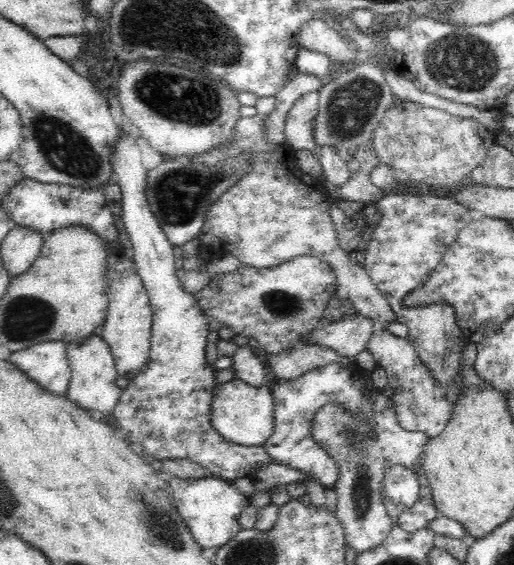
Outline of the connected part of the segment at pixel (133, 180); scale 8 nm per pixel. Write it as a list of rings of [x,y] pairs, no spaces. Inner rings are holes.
[[[122,132],[120,140],[116,141],[113,146],[110,158],[116,184],[120,186],[122,192],[122,198],[119,200],[122,208],[121,221],[133,244],[132,259],[139,276],[144,281],[144,287],[146,287],[152,307],[151,348],[148,362],[136,373],[134,378],[129,380],[127,386],[121,389],[113,418],[120,424],[120,428],[126,434],[126,440],[132,446],[140,444],[146,454],[150,454],[160,461],[177,458],[188,459],[210,471],[210,475],[213,477],[219,477],[226,481],[234,482],[236,479],[251,477],[251,475],[255,479],[258,466],[262,466],[264,463],[274,463],[271,462],[264,445],[242,446],[234,442],[225,442],[211,425],[211,402],[218,382],[215,379],[216,367],[209,367],[206,362],[206,345],[208,344],[206,336],[209,333],[207,322],[195,296],[186,292],[176,277],[177,270],[174,265],[172,243],[166,237],[156,215],[152,213],[148,197],[146,197],[148,170],[142,165],[142,150],[136,143],[136,138],[132,138],[128,132]]]

